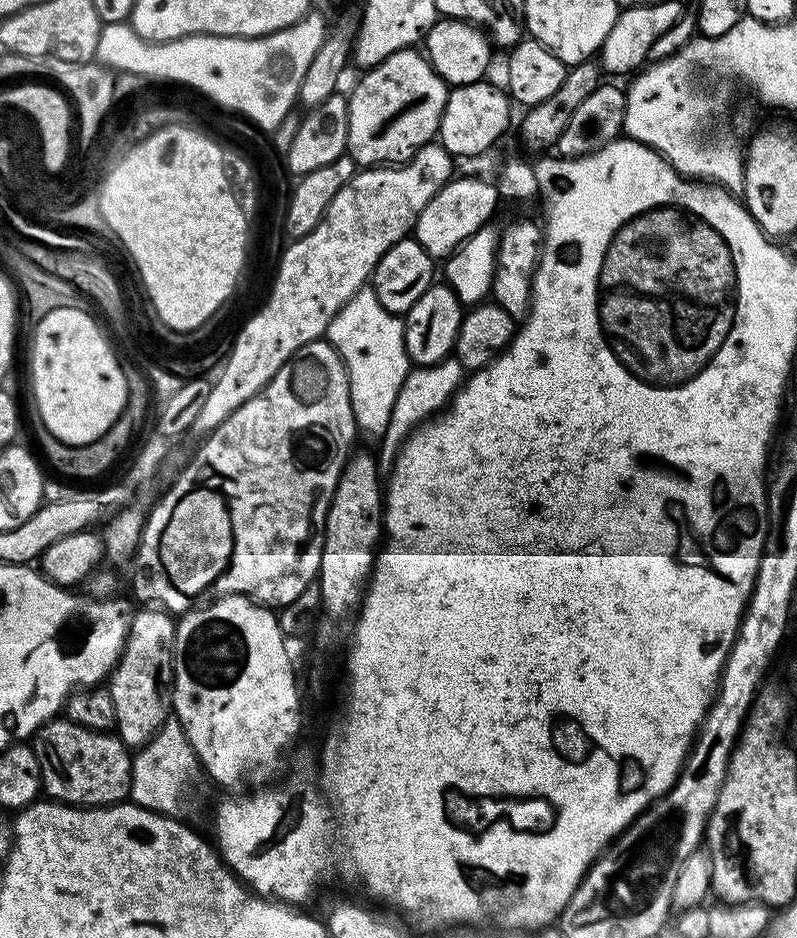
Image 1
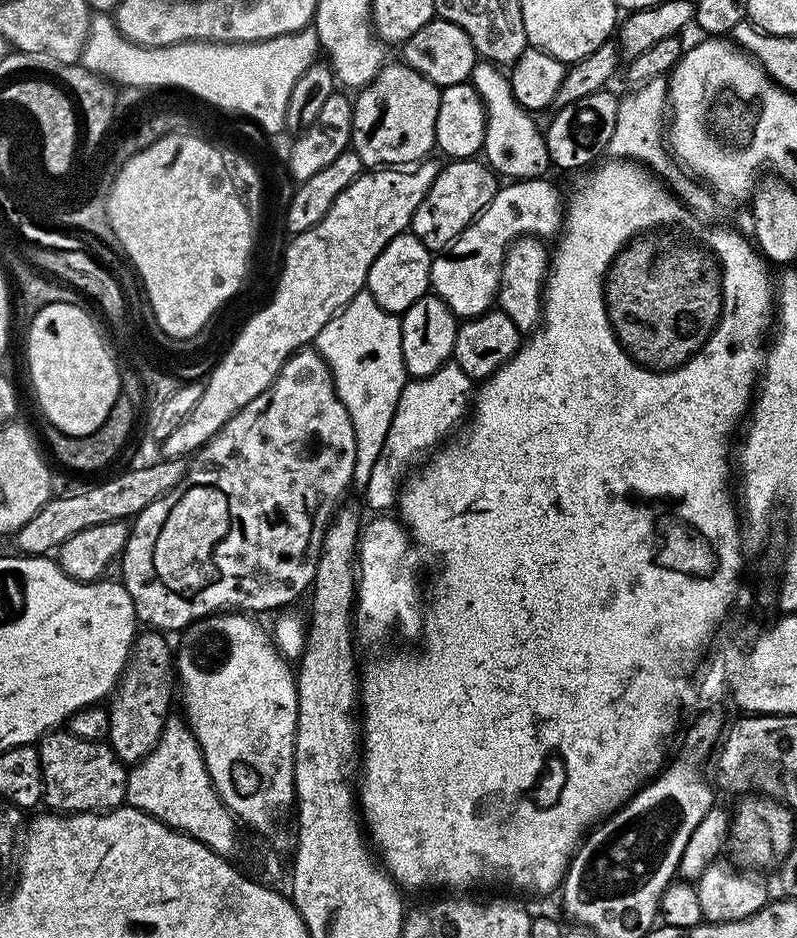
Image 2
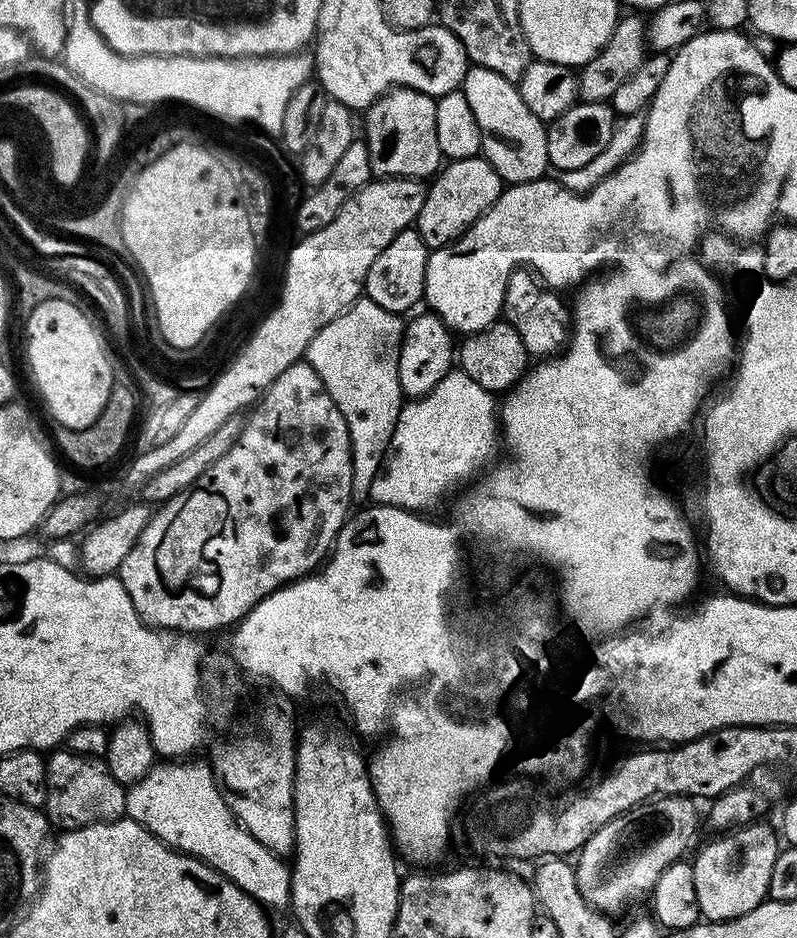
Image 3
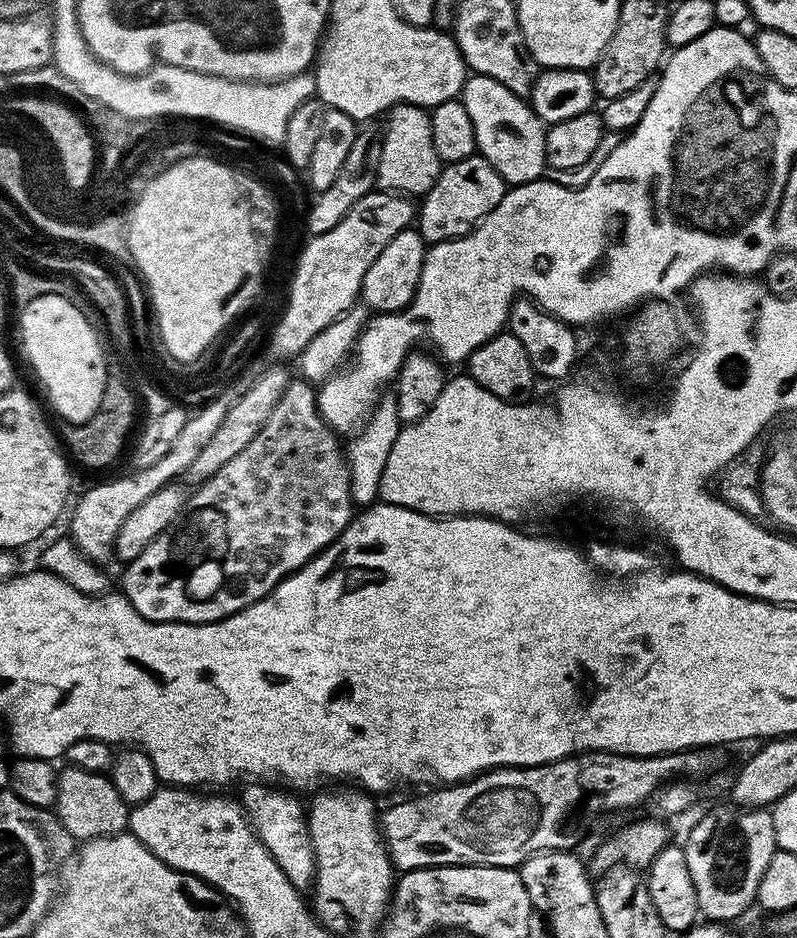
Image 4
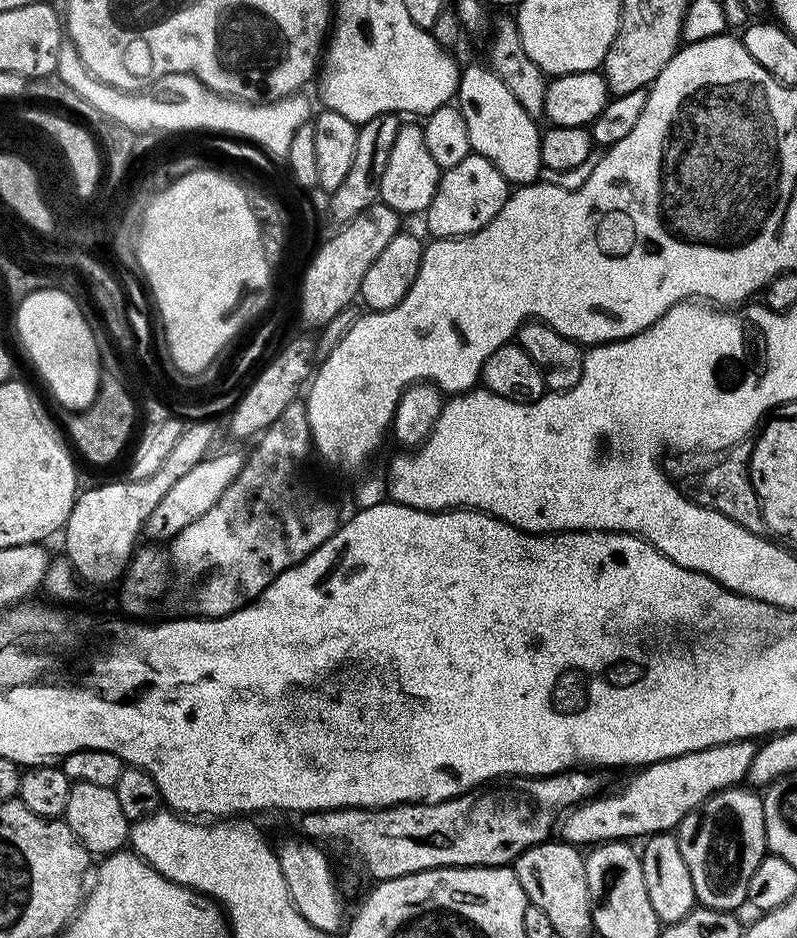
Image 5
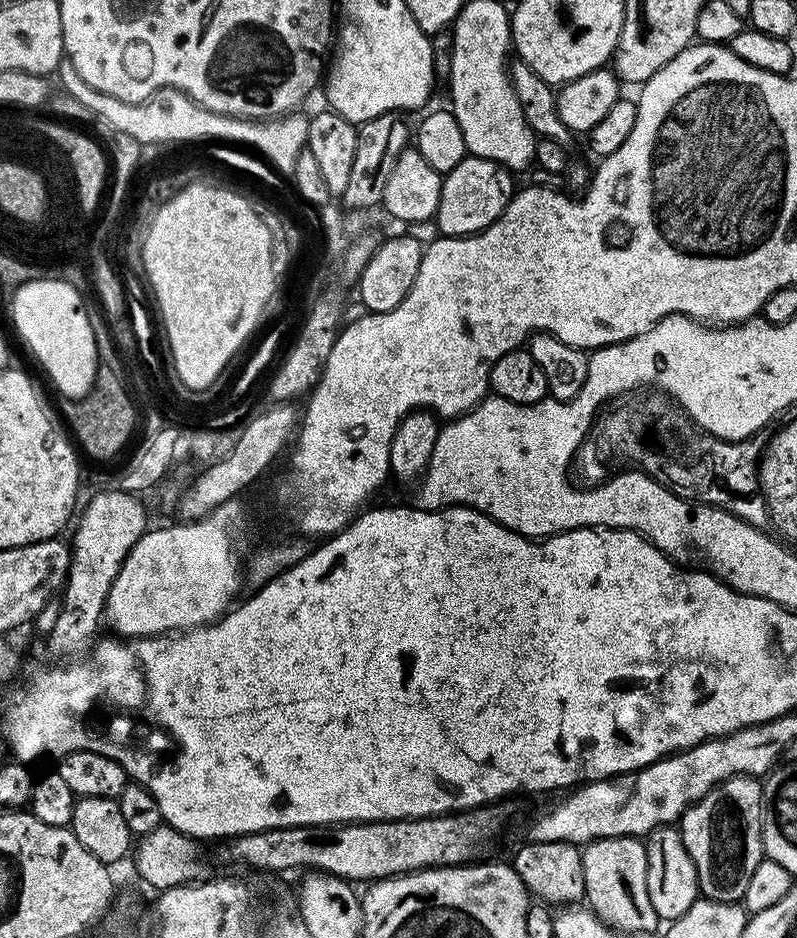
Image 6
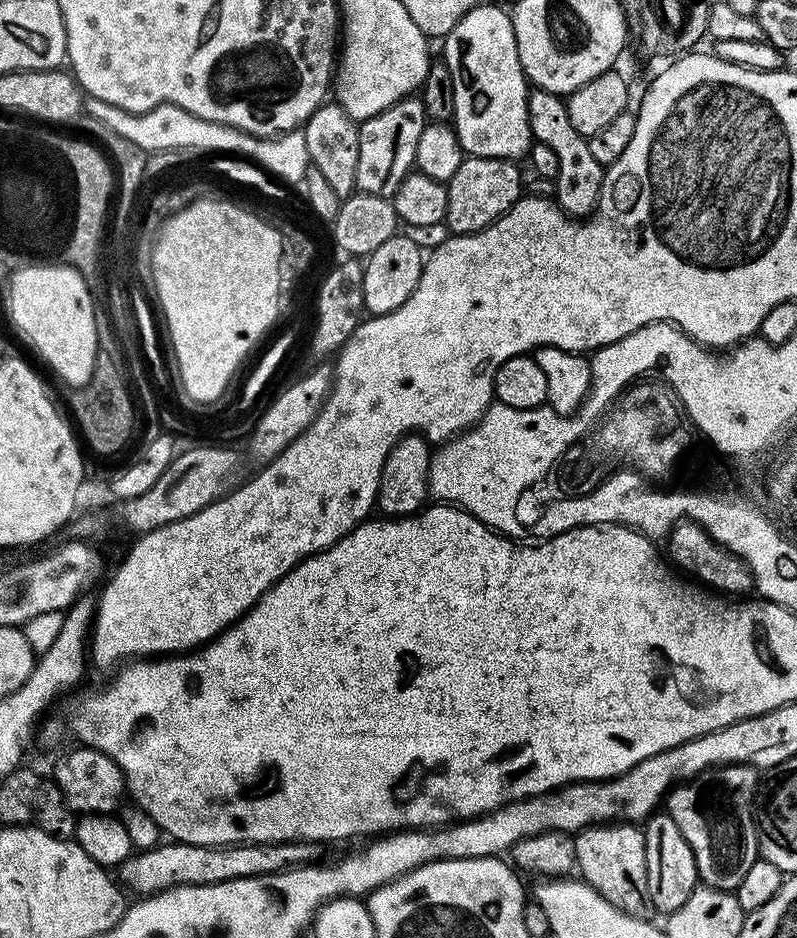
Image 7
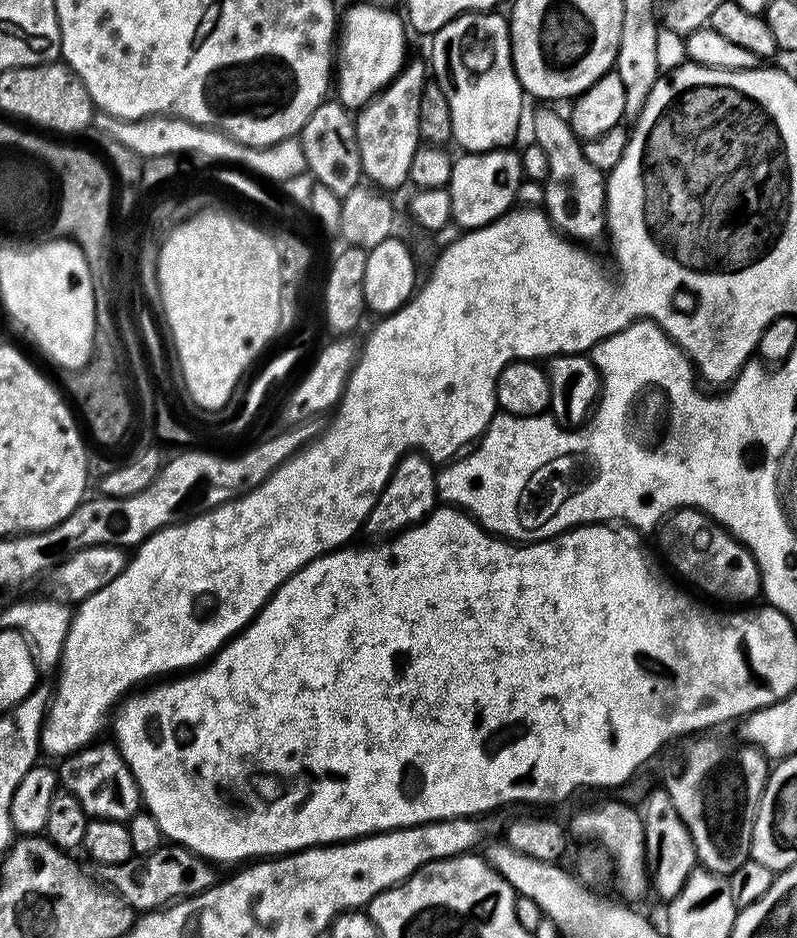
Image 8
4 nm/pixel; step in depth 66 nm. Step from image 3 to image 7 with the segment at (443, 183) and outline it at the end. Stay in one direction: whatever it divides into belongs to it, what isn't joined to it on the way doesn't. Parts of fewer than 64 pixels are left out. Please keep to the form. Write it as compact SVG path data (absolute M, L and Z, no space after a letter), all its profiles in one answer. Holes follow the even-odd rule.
M468 156L462 161L458 166L458 174L446 182L448 201L445 214L449 233L481 232L504 212L509 212L522 196L522 177L516 167L510 160L481 156Z

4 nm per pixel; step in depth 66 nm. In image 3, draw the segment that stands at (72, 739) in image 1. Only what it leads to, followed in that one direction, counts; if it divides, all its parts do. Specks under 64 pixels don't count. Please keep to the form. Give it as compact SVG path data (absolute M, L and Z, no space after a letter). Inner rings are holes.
M56 750L47 757L48 797L46 815L57 829L109 824L124 816L125 785L118 782L99 756L79 756L76 752ZM61 751L61 752L60 752ZM53 755L53 756L52 756Z

